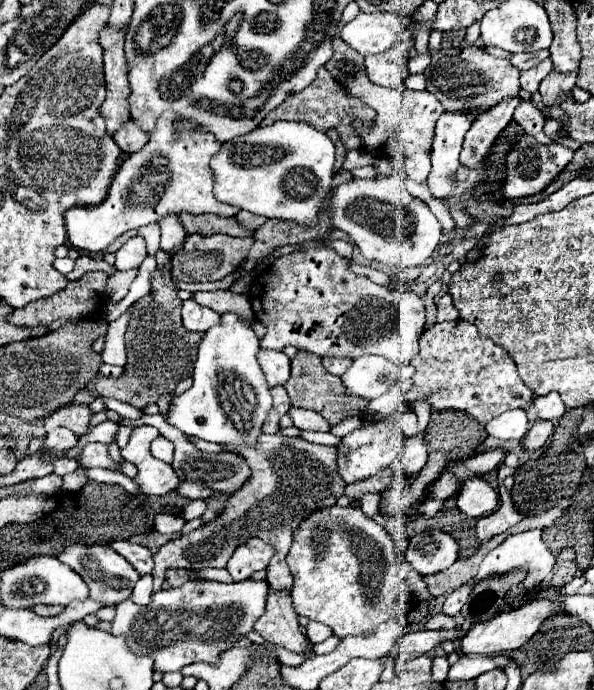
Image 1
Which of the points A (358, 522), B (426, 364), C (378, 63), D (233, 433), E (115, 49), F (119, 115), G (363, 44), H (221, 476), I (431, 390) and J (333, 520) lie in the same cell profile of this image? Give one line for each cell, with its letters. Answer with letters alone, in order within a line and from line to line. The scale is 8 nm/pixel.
A J
B I
C
D
E F
G
H

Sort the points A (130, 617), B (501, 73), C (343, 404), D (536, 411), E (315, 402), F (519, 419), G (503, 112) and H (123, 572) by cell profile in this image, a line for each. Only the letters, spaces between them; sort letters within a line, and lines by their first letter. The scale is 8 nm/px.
A
B
C E
D
F
G
H

